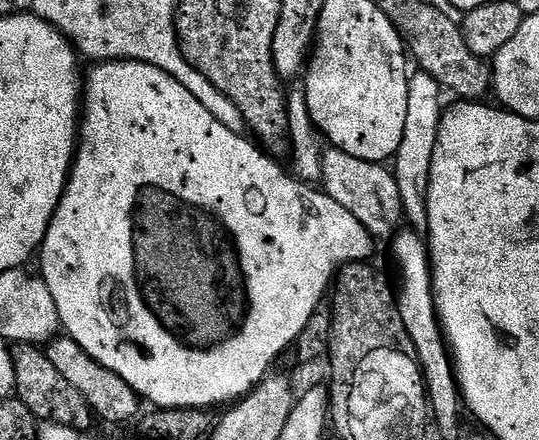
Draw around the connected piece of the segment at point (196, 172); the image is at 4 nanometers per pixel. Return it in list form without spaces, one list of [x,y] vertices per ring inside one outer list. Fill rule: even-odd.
[[[129,60],[99,62],[91,66],[91,70],[87,69],[84,74],[81,122],[70,178],[40,247],[40,277],[48,284],[52,300],[56,300],[61,329],[76,340],[92,360],[116,372],[124,384],[138,393],[139,399],[146,401],[147,398],[151,407],[197,410],[233,404],[245,398],[271,373],[270,365],[295,345],[313,310],[327,297],[326,285],[329,287],[335,281],[338,271],[347,263],[365,263],[370,258],[368,256],[376,246],[375,239],[371,238],[364,224],[360,224],[352,212],[340,208],[332,196],[318,188],[307,188],[293,173],[285,174],[268,155],[262,154],[263,147],[249,137],[228,132],[228,128],[224,128],[224,124],[220,124],[220,120],[216,120],[216,116],[212,116],[188,88],[184,88],[184,84],[168,76],[168,72],[152,64]]]

